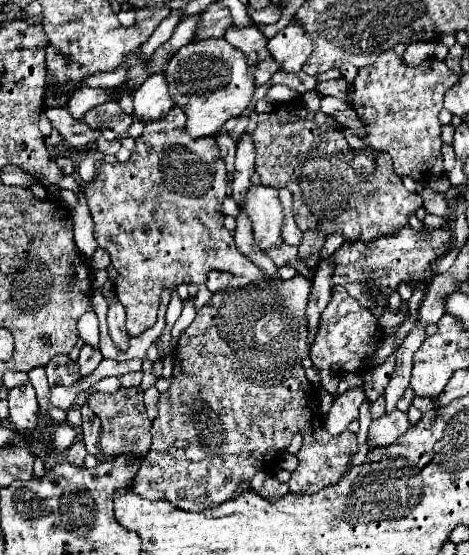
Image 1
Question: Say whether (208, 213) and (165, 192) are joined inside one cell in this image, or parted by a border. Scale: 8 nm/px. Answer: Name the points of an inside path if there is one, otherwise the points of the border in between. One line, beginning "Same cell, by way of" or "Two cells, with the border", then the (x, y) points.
Same cell, by way of (190, 203)

